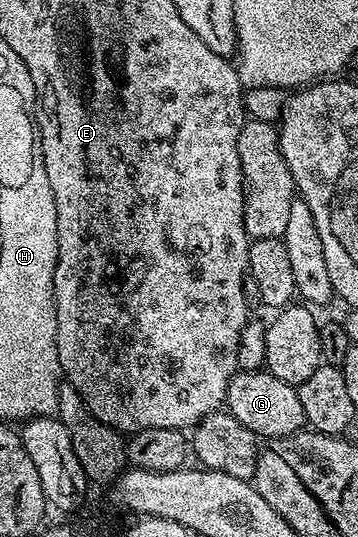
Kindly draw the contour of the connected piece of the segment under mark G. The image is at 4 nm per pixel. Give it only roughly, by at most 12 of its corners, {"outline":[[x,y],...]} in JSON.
{"outline":[[237,370],[226,409],[264,441],[306,423],[296,387]]}

